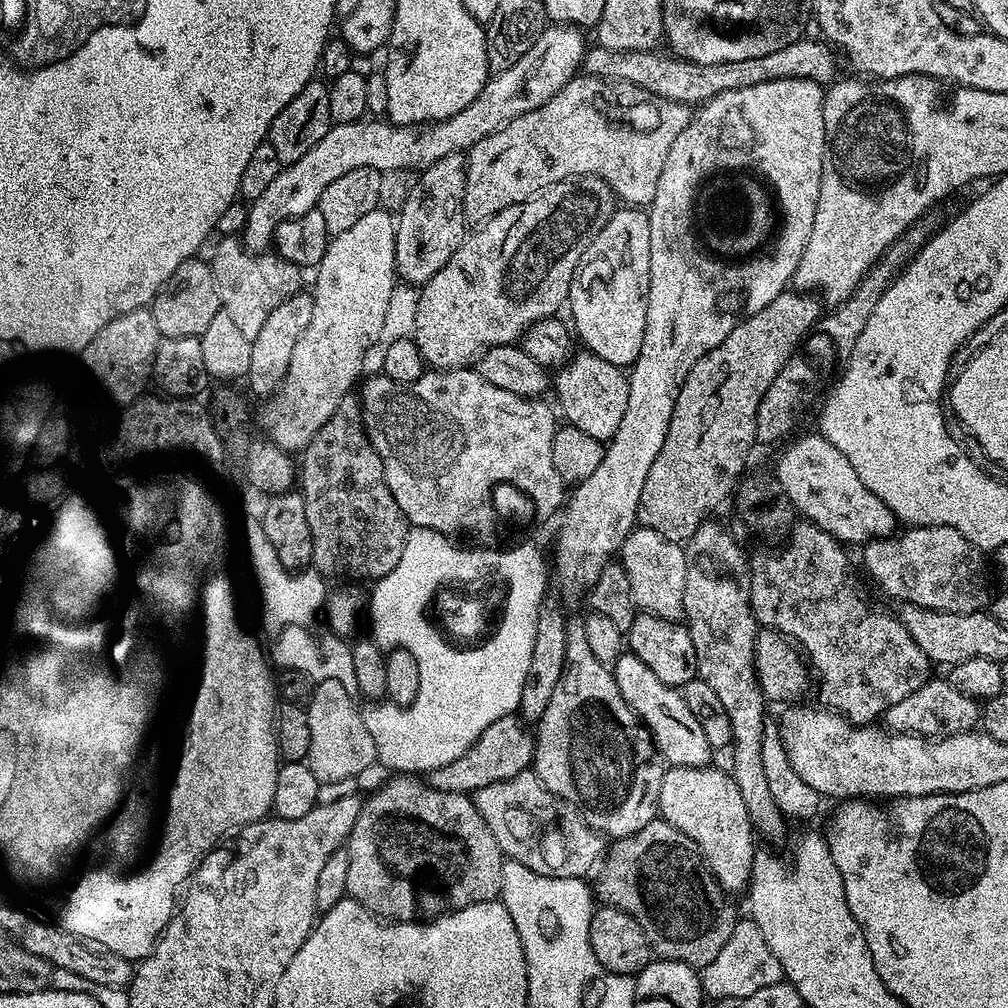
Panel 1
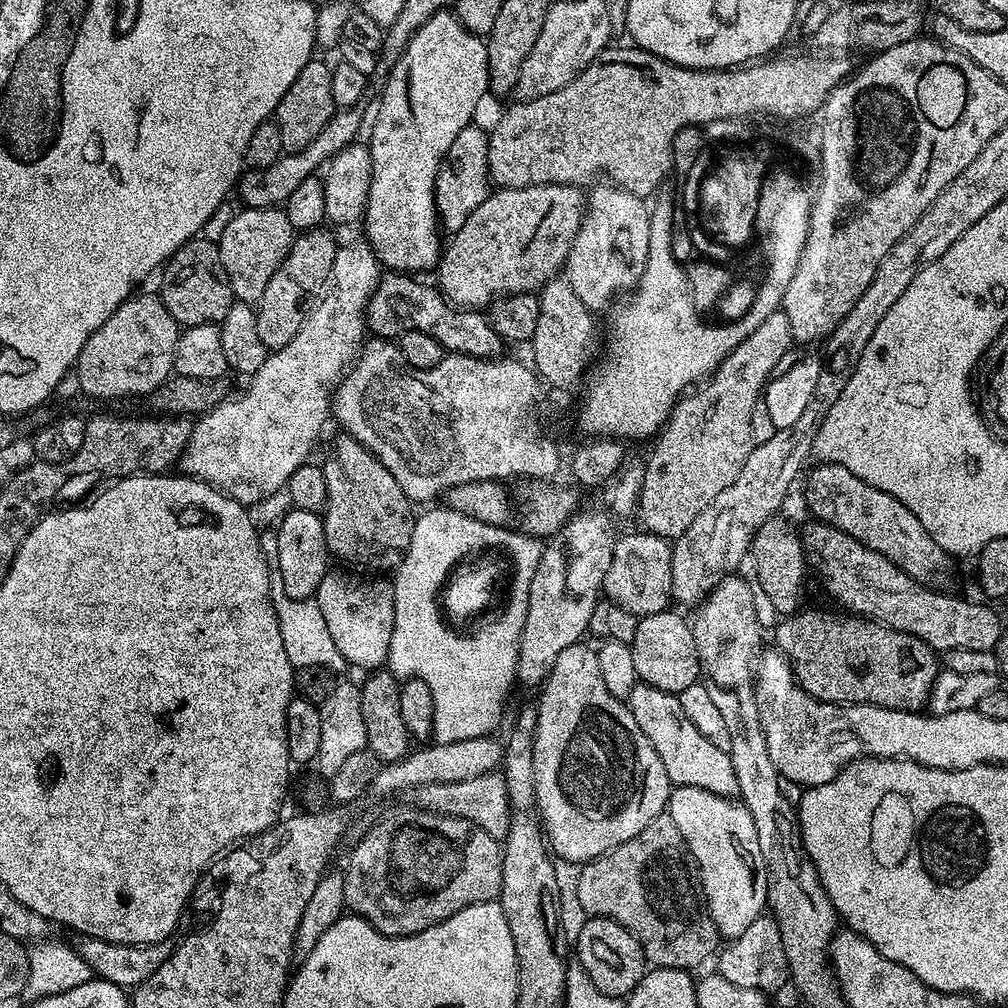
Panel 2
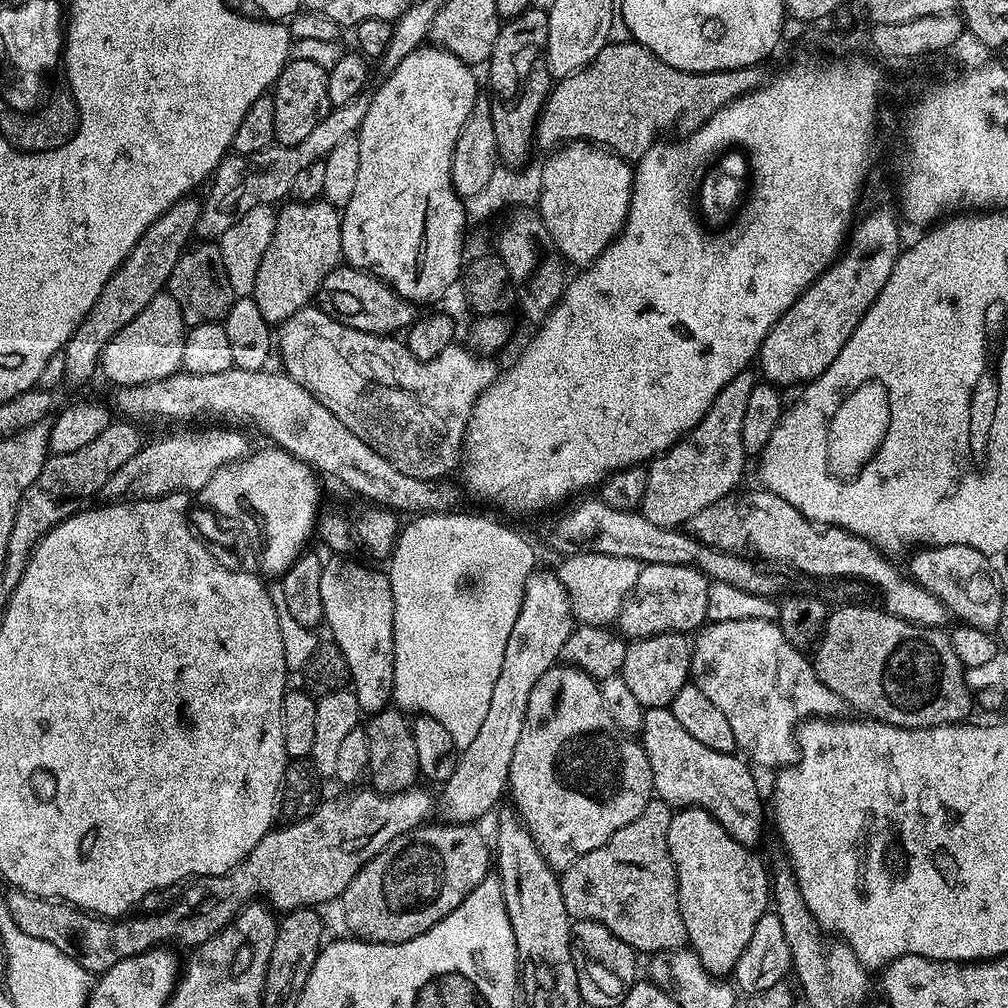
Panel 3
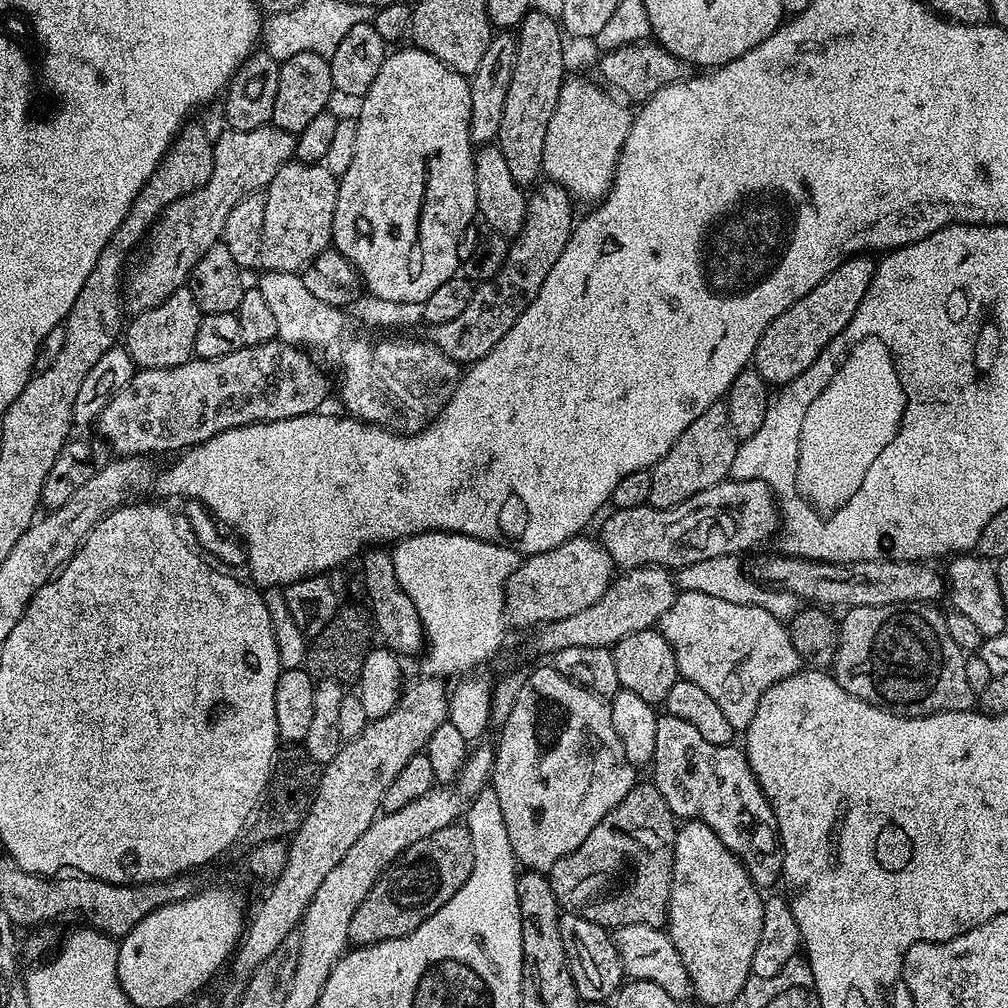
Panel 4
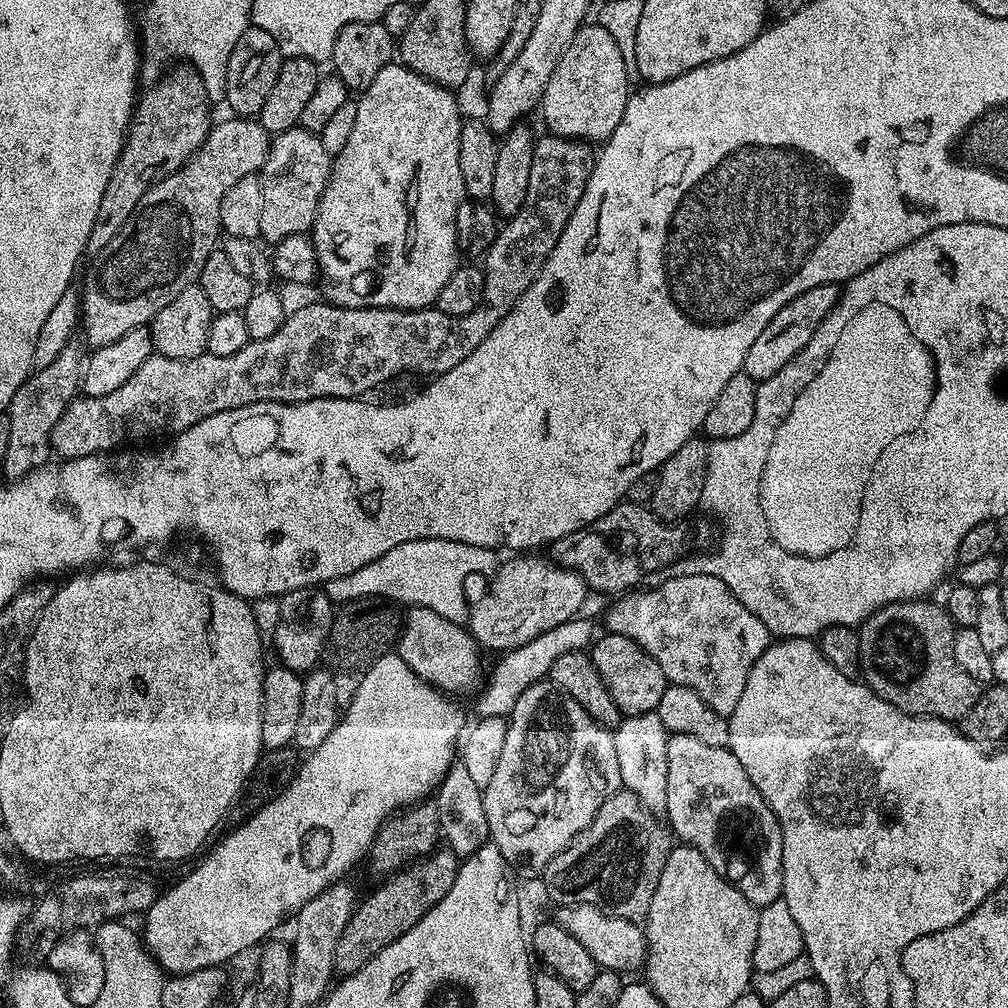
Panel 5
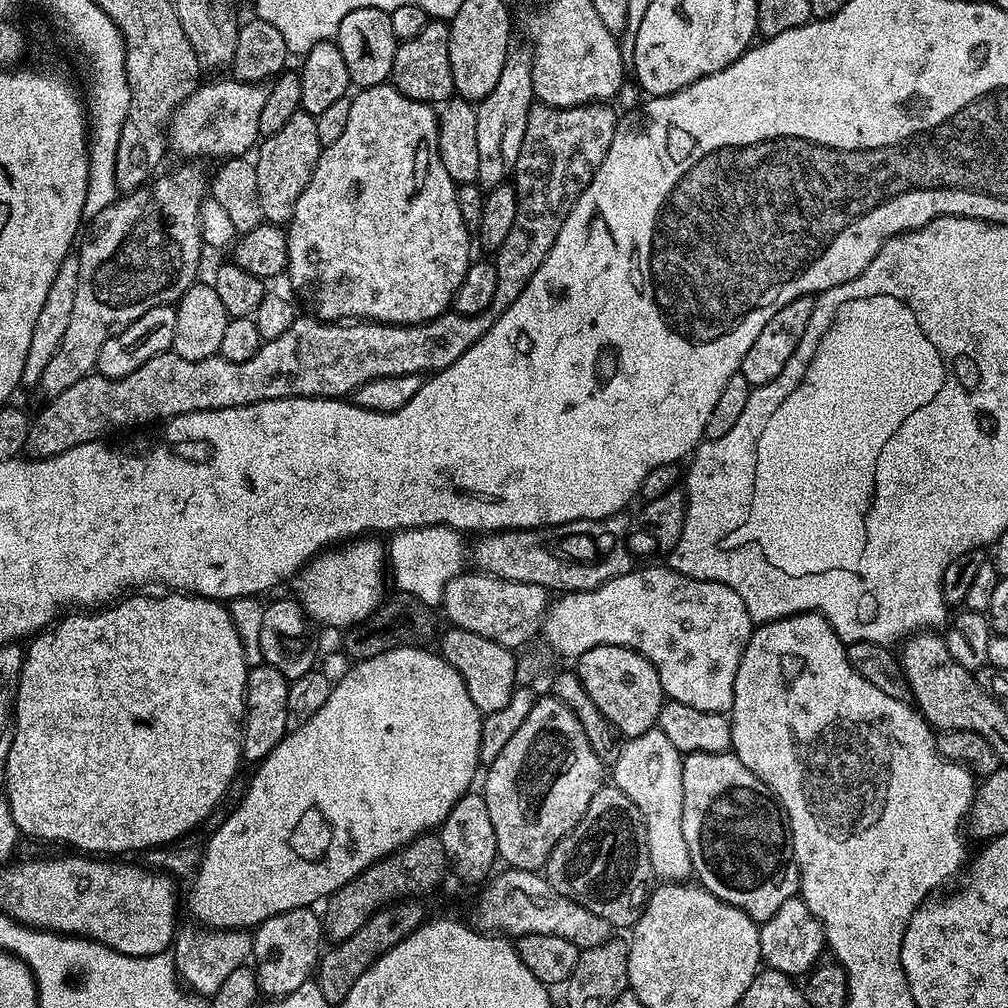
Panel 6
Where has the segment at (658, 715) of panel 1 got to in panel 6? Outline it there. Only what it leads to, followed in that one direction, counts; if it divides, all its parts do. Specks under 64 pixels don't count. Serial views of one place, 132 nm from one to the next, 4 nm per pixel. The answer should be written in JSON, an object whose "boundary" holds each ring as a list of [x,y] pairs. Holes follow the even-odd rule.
{"boundary":[[[731,751],[719,752],[718,754],[706,754],[705,752],[690,752],[683,757],[682,766],[682,835],[686,837],[686,850],[690,850],[690,862],[695,879],[701,888],[705,888],[710,894],[717,896],[722,902],[730,906],[738,906],[750,919],[763,922],[769,920],[786,902],[786,898],[797,895],[800,890],[800,871],[796,865],[796,859],[792,853],[792,834],[788,830],[788,821],[780,801],[773,796],[772,791],[750,771]]]}

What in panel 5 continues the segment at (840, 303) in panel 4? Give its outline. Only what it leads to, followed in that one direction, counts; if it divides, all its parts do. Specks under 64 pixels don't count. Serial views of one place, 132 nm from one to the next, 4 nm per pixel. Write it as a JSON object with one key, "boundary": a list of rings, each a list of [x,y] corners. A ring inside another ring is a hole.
{"boundary":[[[823,284],[814,286],[814,290],[806,290],[806,294],[798,294],[798,298],[786,302],[786,306],[782,306],[782,310],[778,310],[778,314],[770,318],[770,326],[766,326],[762,334],[758,334],[754,346],[746,350],[743,372],[758,382],[774,378],[774,374],[778,374],[778,370],[782,370],[786,362],[793,360],[808,345],[810,338],[814,338],[818,326],[822,326],[824,319],[839,302],[840,294],[841,289],[837,285]]]}

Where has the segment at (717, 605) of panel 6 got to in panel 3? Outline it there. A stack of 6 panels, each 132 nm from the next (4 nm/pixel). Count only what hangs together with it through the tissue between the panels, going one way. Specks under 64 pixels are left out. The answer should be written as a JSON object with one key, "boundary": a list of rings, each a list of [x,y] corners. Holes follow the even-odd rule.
{"boundary":[[[740,616],[737,620],[716,620],[713,624],[705,623],[695,636],[691,649],[691,679],[696,688],[702,690],[702,694],[706,694],[706,698],[710,698],[710,702],[722,710],[722,714],[726,714],[726,719],[734,729],[737,749],[753,765],[761,764],[764,768],[776,770],[785,762],[795,761],[798,755],[795,734],[801,721],[808,717],[836,718],[843,713],[840,711],[845,711],[844,699],[817,678],[811,659],[807,655],[803,656],[800,653],[803,651],[788,641],[775,619]]]}

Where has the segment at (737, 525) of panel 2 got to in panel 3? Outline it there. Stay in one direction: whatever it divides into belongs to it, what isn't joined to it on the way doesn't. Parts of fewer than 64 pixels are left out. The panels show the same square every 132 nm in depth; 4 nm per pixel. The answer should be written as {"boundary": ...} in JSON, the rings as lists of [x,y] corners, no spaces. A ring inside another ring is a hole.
{"boundary":[[[644,564],[634,591],[616,615],[615,627],[625,638],[653,636],[659,632],[691,633],[708,618],[709,583],[709,577],[691,564]]]}

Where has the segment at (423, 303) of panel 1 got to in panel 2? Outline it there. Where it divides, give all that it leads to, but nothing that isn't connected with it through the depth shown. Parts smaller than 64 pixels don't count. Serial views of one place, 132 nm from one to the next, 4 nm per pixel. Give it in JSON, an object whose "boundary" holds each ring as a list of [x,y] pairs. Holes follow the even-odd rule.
{"boundary":[[[531,184],[525,188],[500,188],[493,191],[486,198],[486,202],[482,202],[482,206],[478,206],[478,210],[474,210],[474,214],[470,214],[470,218],[466,218],[466,222],[462,222],[462,226],[458,231],[451,233],[449,242],[443,249],[440,263],[438,265],[438,273],[440,272],[440,281],[438,287],[445,297],[453,305],[467,308],[469,310],[484,310],[493,300],[499,300],[505,296],[511,296],[517,292],[535,293],[543,288],[547,280],[553,279],[557,275],[556,272],[565,267],[568,263],[568,255],[570,254],[570,246],[574,242],[574,238],[578,234],[581,224],[584,222],[584,210],[586,207],[586,196],[577,185],[574,184]]]}

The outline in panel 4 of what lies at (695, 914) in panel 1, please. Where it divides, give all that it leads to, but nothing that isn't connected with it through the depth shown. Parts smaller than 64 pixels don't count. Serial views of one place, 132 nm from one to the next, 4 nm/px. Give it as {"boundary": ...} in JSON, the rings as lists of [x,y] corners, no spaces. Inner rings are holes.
{"boundary":[[[637,782],[630,794],[626,794],[626,798],[622,798],[622,802],[618,802],[618,806],[614,806],[614,810],[610,810],[610,814],[606,814],[594,830],[590,830],[590,834],[586,834],[586,842],[570,854],[558,858],[558,862],[554,862],[552,869],[546,873],[561,909],[609,930],[635,924],[664,928],[672,889],[677,827],[677,817],[672,815],[666,806],[666,798],[662,798],[655,784]]]}

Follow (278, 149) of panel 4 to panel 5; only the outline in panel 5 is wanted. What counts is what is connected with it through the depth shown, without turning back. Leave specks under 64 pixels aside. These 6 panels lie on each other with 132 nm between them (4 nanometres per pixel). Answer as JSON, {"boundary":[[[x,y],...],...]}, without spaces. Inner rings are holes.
{"boundary":[[[231,118],[213,123],[206,142],[191,156],[177,172],[165,180],[152,185],[146,194],[142,194],[140,204],[132,211],[132,217],[106,242],[102,251],[91,257],[92,265],[84,276],[84,288],[80,298],[82,334],[88,339],[87,347],[95,350],[118,342],[122,334],[135,328],[145,327],[175,296],[182,294],[186,286],[197,283],[206,258],[217,251],[218,241],[222,236],[220,226],[220,207],[226,190],[243,176],[255,176],[268,157],[270,134],[256,118]]]}

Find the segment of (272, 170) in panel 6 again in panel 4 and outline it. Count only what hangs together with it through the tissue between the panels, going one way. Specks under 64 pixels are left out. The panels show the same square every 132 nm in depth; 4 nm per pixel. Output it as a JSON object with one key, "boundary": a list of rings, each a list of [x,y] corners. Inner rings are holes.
{"boundary":[[[295,158],[269,182],[264,196],[260,264],[270,272],[299,273],[332,244],[338,178],[323,162],[308,164]]]}

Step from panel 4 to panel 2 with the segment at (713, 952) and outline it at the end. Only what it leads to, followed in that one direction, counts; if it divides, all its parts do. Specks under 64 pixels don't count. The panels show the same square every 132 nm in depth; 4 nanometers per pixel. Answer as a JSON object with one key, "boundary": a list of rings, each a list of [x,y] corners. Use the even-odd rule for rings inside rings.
{"boundary":[[[676,786],[668,793],[666,815],[674,818],[674,826],[678,826],[690,854],[696,860],[708,913],[710,918],[714,918],[714,926],[721,937],[742,934],[746,926],[751,926],[759,916],[765,915],[768,903],[766,866],[762,862],[762,850],[758,847],[758,834],[754,831],[754,818],[750,818],[750,810],[746,810],[746,806],[736,798],[710,794],[710,790],[702,790],[698,786]]]}

